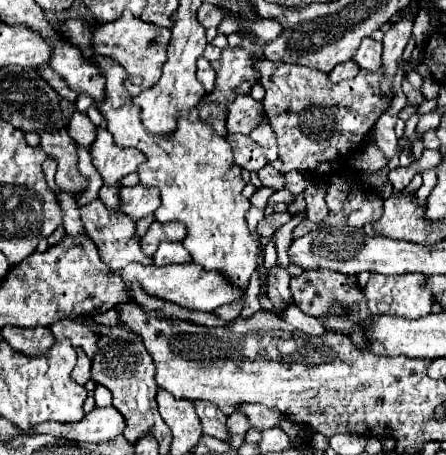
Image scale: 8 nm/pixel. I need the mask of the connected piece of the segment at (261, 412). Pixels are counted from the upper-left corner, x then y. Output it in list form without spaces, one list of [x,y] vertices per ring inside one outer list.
[[[245,403],[245,405],[241,407],[241,411],[247,415],[251,427],[257,429],[257,431],[277,427],[279,421],[285,419],[283,413],[279,413],[279,411],[275,411],[275,409],[271,411],[271,409],[267,409],[267,407],[263,407],[263,405],[251,405],[251,403]]]

